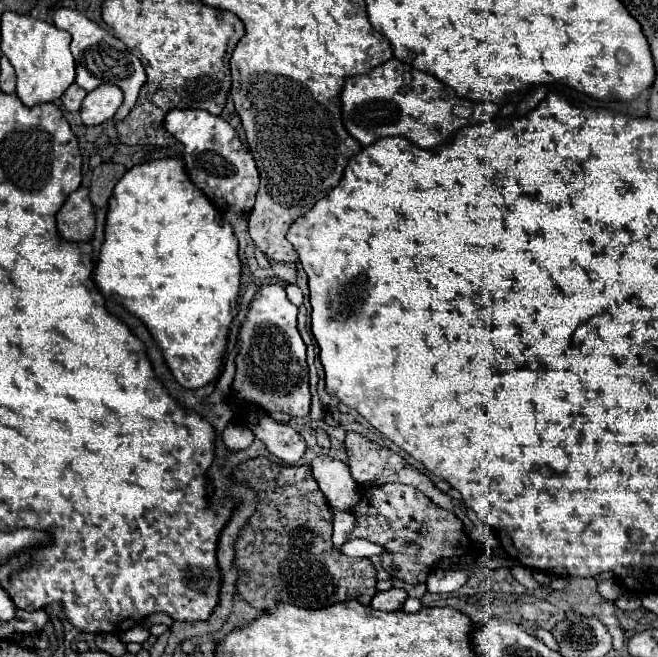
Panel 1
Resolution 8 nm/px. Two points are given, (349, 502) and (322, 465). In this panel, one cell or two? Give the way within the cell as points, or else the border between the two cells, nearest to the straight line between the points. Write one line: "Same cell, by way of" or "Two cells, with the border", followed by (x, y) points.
Same cell, by way of (333, 485)

